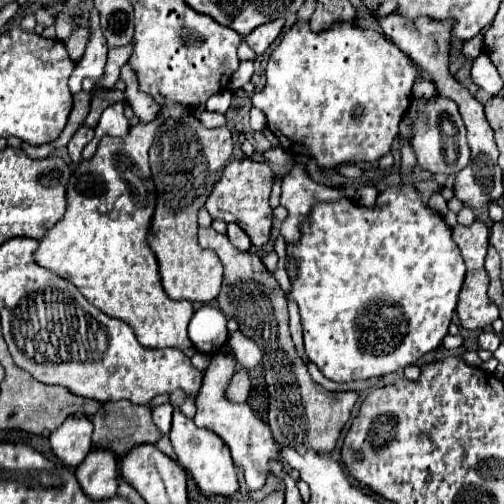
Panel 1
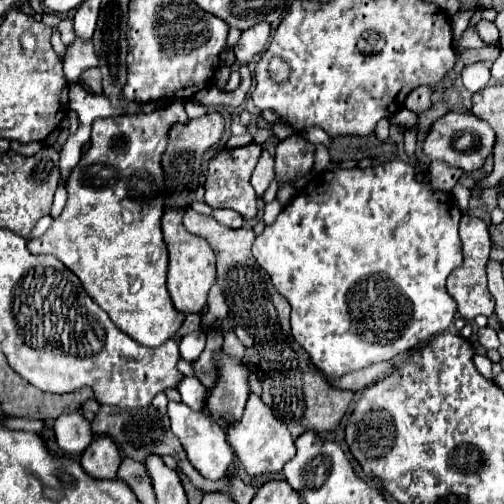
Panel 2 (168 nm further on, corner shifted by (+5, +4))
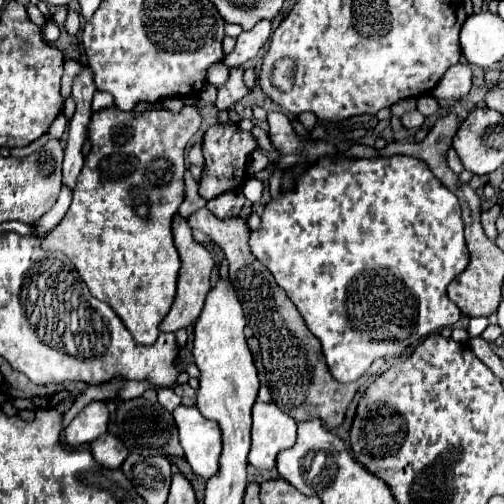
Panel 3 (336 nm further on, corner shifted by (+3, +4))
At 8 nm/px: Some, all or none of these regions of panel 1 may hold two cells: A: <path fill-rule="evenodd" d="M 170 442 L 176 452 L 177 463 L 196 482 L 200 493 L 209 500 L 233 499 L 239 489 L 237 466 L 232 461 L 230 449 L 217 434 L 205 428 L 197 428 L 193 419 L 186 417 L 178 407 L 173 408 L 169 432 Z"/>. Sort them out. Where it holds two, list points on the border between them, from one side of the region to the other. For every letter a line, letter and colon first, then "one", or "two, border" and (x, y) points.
A: one

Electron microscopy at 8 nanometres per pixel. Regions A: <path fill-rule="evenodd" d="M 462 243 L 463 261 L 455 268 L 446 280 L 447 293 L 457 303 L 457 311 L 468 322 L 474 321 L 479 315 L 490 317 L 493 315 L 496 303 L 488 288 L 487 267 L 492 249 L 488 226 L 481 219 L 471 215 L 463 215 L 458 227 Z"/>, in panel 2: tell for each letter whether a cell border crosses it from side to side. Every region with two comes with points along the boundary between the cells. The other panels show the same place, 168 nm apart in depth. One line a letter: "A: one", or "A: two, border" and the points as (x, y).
A: one

